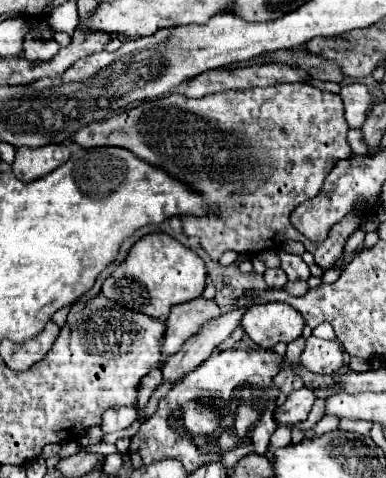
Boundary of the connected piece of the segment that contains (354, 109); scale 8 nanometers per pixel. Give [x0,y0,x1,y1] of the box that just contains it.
[340,84,370,128]

